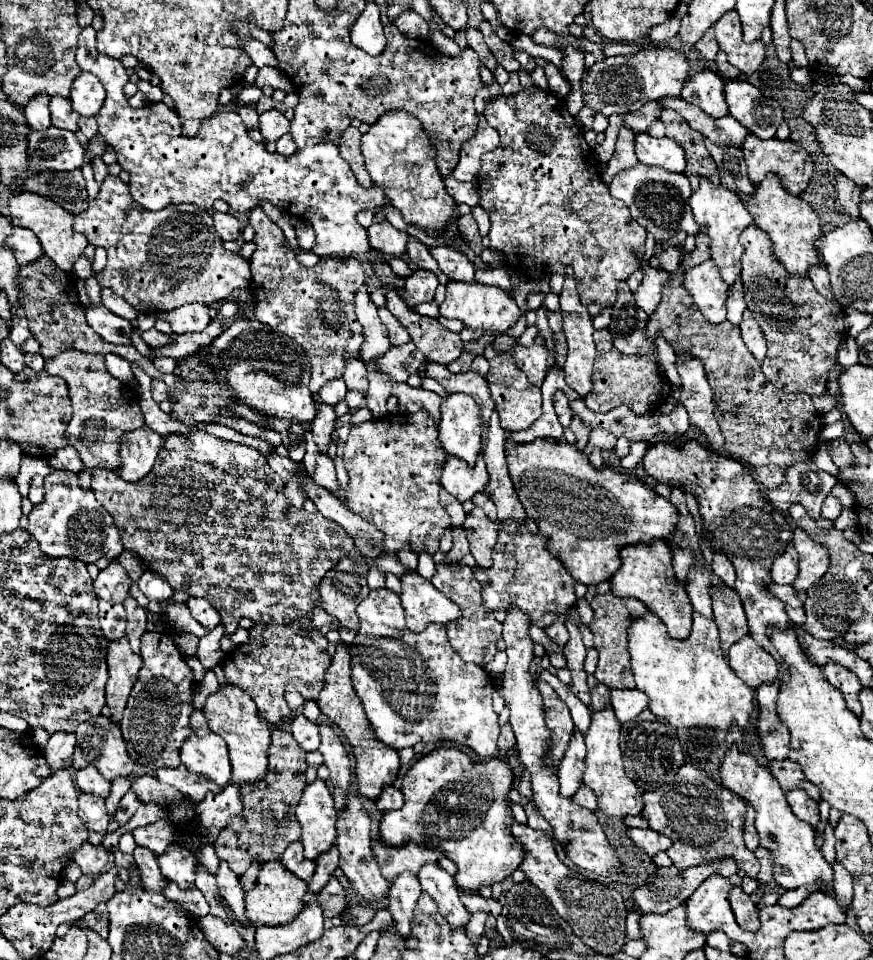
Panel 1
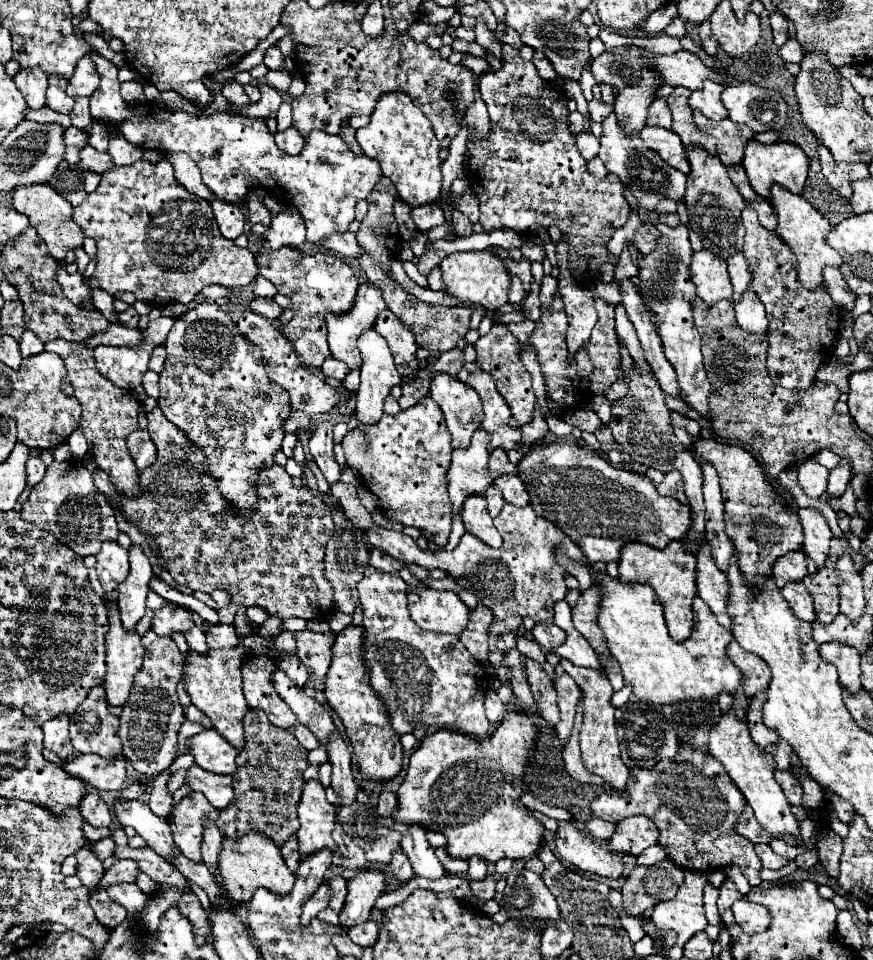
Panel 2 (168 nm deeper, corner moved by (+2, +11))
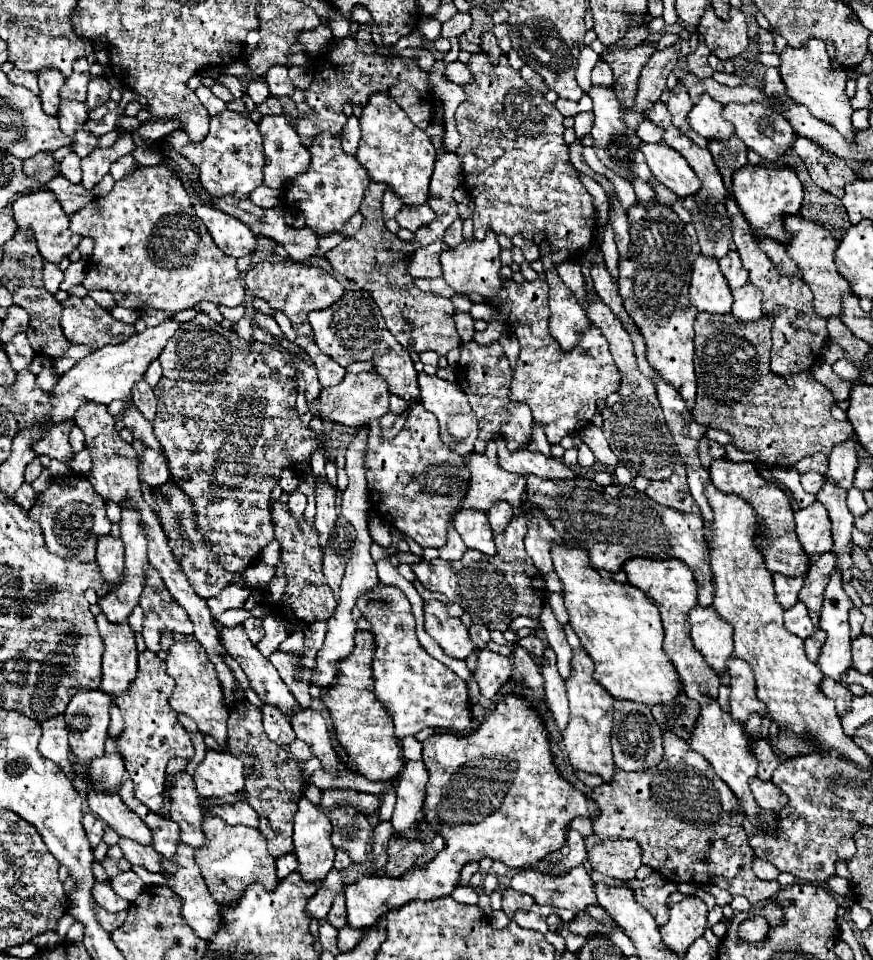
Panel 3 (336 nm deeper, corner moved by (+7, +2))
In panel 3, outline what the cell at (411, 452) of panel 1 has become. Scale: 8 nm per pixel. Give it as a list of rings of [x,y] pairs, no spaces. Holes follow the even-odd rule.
[[[420,404],[412,408],[404,428],[392,438],[382,438],[380,422],[370,422],[370,438],[366,448],[366,480],[372,496],[372,506],[378,516],[382,516],[392,528],[398,528],[402,534],[416,540],[422,548],[442,548],[446,546],[446,524],[456,512],[456,506],[466,494],[468,468],[462,456],[454,454],[438,436],[438,420]]]

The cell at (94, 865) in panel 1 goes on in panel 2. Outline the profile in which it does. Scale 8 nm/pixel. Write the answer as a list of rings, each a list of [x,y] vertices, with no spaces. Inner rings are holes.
[[[111,837],[103,839],[103,841],[97,841],[97,843],[91,843],[91,849],[97,853],[97,857],[101,860],[105,860],[111,857],[115,853],[115,843]]]

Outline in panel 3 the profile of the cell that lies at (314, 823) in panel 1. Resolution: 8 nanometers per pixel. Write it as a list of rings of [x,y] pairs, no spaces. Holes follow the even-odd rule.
[[[302,796],[294,816],[294,854],[298,858],[298,872],[306,882],[324,880],[332,870],[336,850],[330,842],[330,832],[328,816]]]

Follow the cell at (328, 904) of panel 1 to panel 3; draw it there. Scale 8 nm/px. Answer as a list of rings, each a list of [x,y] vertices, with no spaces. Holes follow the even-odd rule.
[[[338,894],[338,898],[334,898],[334,904],[328,912],[326,918],[334,928],[344,928],[346,926],[346,906],[344,906],[344,894]]]

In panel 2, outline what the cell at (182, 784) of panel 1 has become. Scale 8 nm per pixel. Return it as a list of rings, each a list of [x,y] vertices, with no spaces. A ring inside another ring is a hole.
[[[193,765],[187,769],[187,779],[185,785],[189,785],[193,791],[199,791],[207,797],[207,801],[215,809],[227,809],[235,803],[235,793],[233,793],[233,777],[219,777],[217,773],[207,773]]]

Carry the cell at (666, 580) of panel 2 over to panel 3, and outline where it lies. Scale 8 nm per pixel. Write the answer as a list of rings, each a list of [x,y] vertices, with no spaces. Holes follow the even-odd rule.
[[[630,558],[624,566],[628,576],[628,584],[640,588],[652,602],[656,602],[662,622],[664,622],[664,652],[676,666],[680,680],[684,684],[698,684],[698,686],[720,686],[718,676],[710,670],[704,662],[702,654],[694,650],[690,640],[690,626],[688,626],[688,612],[696,606],[696,582],[692,578],[692,570],[676,558],[670,560],[650,560],[650,558]]]

